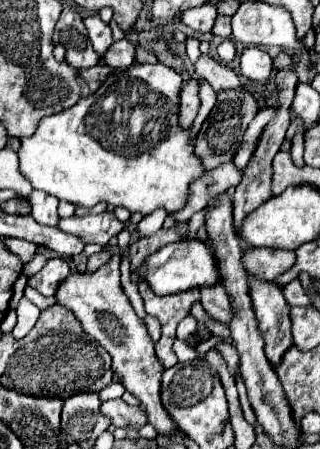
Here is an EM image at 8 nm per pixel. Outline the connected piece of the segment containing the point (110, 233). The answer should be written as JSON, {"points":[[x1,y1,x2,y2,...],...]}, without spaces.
{"points":[[107,209,99,215,73,215,67,219,59,219,59,229,83,239,85,243,107,245,107,241,119,233,119,219,113,215,111,209]]}

